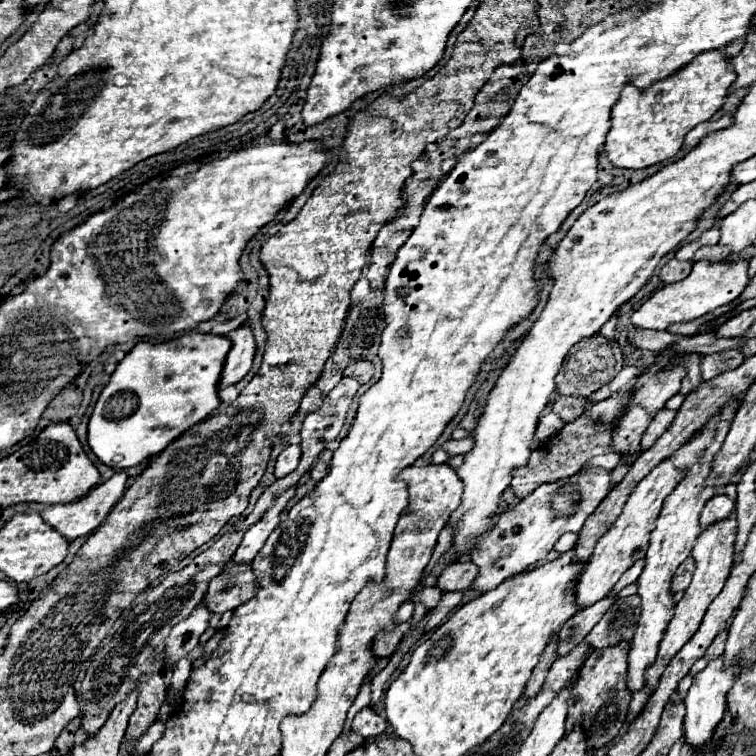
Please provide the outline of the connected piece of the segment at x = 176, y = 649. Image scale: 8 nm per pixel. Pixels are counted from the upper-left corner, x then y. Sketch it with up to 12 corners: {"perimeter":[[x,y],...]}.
{"perimeter":[[199,603],[167,637],[165,655],[181,659],[209,627],[209,609]]}

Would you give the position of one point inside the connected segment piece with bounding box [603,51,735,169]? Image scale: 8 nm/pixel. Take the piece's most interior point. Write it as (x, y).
(647, 127)

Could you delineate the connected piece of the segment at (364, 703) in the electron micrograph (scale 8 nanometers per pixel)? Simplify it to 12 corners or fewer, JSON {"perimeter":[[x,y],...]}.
{"perimeter":[[371,678],[365,679],[357,698],[347,712],[342,734],[350,731],[355,715],[369,706]]}

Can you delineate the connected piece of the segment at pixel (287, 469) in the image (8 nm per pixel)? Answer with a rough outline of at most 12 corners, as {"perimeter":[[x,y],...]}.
{"perimeter":[[301,445],[283,449],[275,463],[275,477],[293,473]]}

